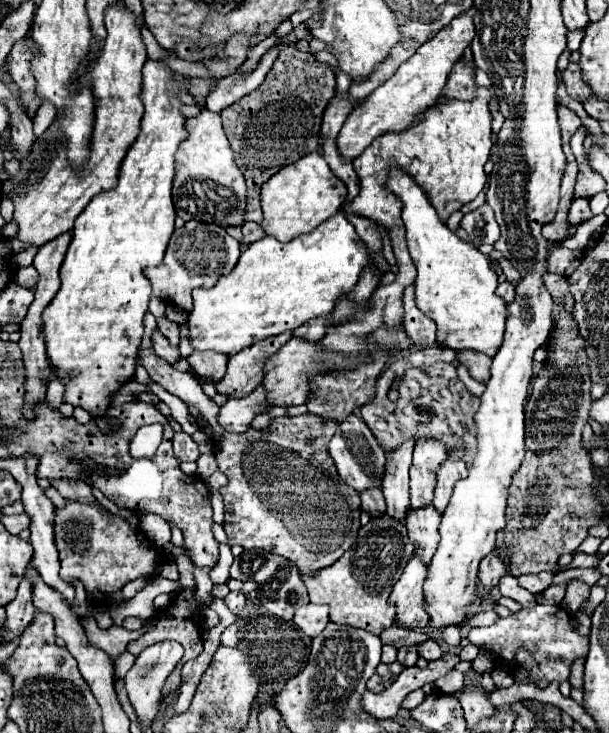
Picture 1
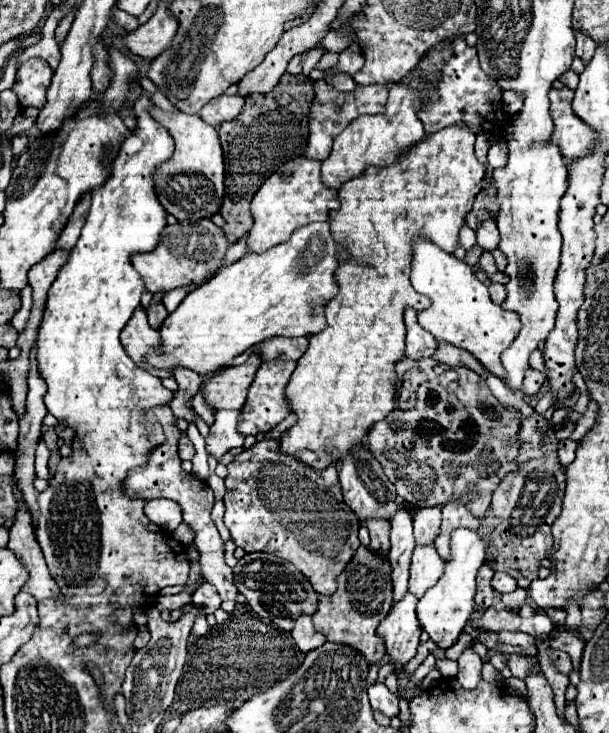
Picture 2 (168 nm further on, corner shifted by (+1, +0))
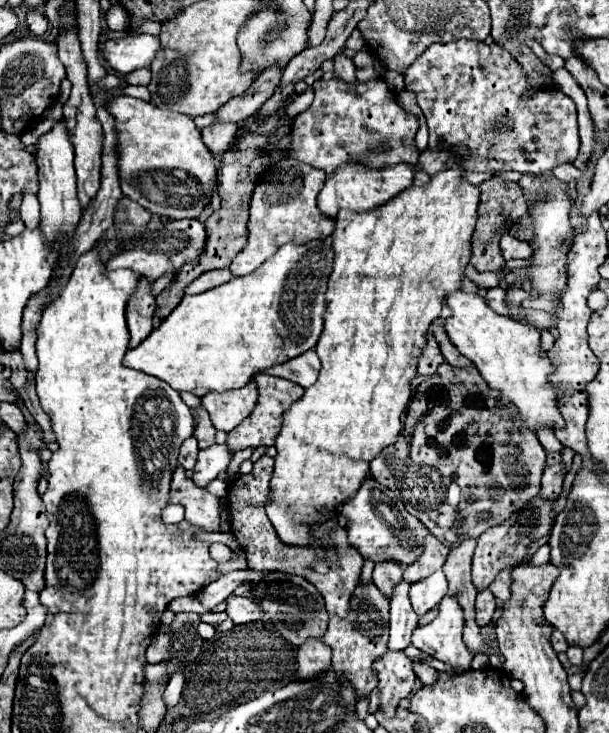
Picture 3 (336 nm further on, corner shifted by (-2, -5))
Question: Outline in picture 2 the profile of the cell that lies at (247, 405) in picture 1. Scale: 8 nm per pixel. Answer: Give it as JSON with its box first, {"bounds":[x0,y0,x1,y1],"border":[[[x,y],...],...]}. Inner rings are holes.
{"bounds":[205,410,243,460],"border":[[[239,410],[215,412],[215,424],[211,426],[209,436],[205,438],[207,454],[219,460],[225,452],[243,446],[243,436],[237,432],[237,416]]]}

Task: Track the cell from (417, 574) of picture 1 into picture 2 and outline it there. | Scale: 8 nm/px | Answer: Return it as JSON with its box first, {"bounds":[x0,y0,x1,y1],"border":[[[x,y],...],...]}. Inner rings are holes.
{"bounds":[377,594,421,674],"border":[[[407,594],[393,606],[389,616],[377,628],[377,634],[385,640],[385,650],[389,654],[389,664],[393,664],[393,674],[399,674],[403,666],[415,658],[421,634],[415,608],[417,598]]]}

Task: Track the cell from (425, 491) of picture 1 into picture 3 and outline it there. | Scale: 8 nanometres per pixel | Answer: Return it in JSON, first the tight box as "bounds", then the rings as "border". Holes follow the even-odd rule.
{"bounds":[404,533,450,583],"border":[[[428,533],[424,537],[424,545],[420,551],[422,553],[416,557],[416,561],[404,569],[404,579],[408,583],[424,579],[428,573],[434,573],[436,569],[440,569],[444,565],[444,559],[450,549],[446,545],[442,545],[442,541],[438,537],[432,537],[432,533]]]}

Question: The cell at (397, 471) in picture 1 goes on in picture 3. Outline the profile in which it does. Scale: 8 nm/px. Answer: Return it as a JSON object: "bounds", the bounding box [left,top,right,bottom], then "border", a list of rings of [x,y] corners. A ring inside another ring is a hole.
{"bounds":[390,581,418,649],"border":[[[400,581],[390,597],[390,649],[406,649],[410,635],[418,627],[418,615],[410,605],[408,581]]]}

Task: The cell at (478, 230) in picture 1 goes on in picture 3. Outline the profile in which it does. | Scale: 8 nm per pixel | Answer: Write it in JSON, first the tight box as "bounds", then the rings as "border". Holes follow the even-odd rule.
{"bounds":[500,233,532,259],"border":[[[510,233],[502,235],[500,251],[502,251],[504,259],[528,259],[532,255],[532,247],[526,241],[520,241]]]}

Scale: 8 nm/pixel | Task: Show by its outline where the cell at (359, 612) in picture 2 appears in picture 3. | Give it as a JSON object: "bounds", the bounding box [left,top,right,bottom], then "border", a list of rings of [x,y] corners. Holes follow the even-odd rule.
{"bounds":[322,583,390,697],"border":[[[358,583],[352,593],[350,611],[346,619],[330,615],[328,629],[322,637],[322,643],[326,643],[332,649],[332,669],[336,673],[346,675],[360,697],[370,695],[370,691],[378,685],[372,663],[374,659],[382,657],[384,651],[388,649],[388,609],[390,601],[376,589],[374,583],[372,585]]]}

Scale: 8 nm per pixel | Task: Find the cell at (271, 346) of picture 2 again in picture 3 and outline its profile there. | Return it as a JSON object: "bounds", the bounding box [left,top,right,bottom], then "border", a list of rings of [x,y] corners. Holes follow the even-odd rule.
{"bounds":[264,349,320,387],"border":[[[314,349],[308,353],[302,353],[300,357],[294,357],[288,363],[284,361],[284,365],[274,365],[272,369],[264,369],[264,373],[268,375],[276,375],[276,377],[294,381],[302,387],[310,387],[316,381],[318,371],[320,371],[320,359]]]}

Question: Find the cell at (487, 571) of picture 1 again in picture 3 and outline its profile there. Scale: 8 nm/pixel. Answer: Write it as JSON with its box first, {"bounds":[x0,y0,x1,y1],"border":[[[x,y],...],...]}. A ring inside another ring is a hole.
{"bounds":[476,589,496,627],"border":[[[490,589],[478,591],[478,597],[476,597],[476,623],[480,627],[484,627],[484,625],[488,625],[492,621],[494,609],[496,609],[496,599],[490,593]]]}

